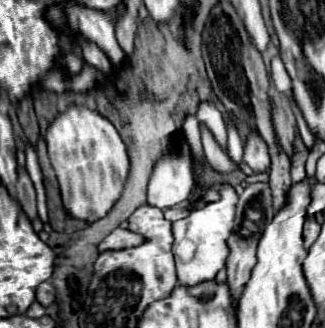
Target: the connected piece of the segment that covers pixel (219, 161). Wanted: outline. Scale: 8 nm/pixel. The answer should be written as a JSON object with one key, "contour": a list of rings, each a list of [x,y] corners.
{"contour":[[[200,124],[200,130],[202,130],[202,146],[204,146],[206,160],[208,160],[208,164],[210,164],[216,172],[228,174],[228,172],[240,168],[240,164],[236,164],[236,162],[218,146],[218,142],[216,142],[214,136],[212,136],[212,132],[210,132],[204,124]]]}

